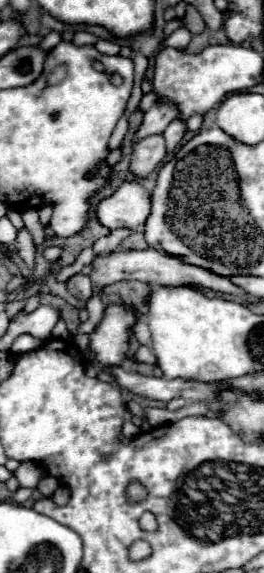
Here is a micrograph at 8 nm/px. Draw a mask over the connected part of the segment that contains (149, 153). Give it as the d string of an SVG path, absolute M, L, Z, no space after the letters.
M162 133L160 135L148 135L146 139L142 139L134 145L130 171L138 177L144 177L144 175L152 173L162 163L164 157L166 157L164 135Z

